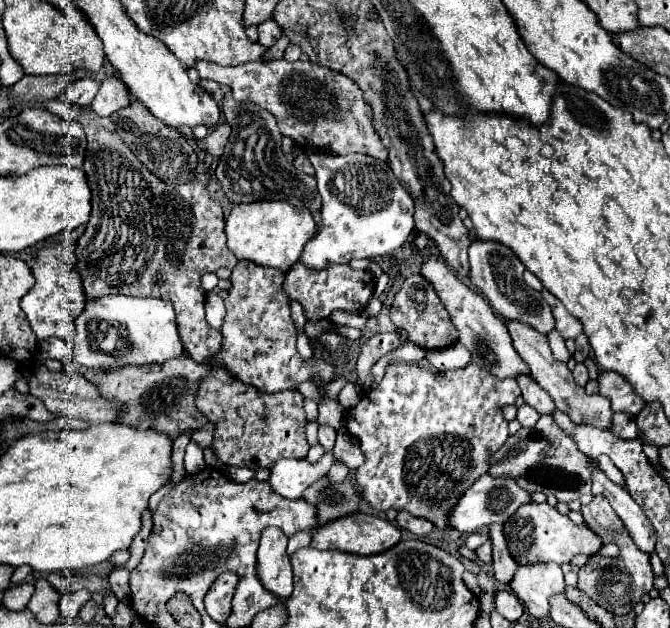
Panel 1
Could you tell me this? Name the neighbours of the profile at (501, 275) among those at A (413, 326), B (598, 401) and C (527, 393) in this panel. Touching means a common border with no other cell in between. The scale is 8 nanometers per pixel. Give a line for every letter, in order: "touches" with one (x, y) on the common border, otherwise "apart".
A: apart
B: touches (526, 323)
C: apart

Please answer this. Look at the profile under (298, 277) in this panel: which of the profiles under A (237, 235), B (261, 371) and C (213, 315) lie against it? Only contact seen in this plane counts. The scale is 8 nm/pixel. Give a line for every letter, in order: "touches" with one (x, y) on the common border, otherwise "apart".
A: touches (292, 266)
B: touches (283, 288)
C: apart

